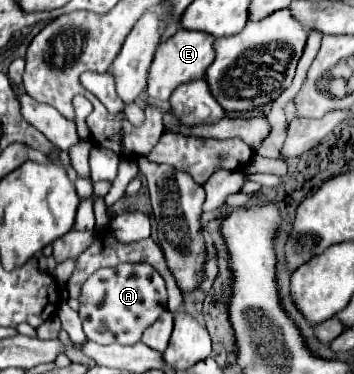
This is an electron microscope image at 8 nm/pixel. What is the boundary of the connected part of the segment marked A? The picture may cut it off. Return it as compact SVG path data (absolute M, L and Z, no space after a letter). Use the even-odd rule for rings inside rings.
M118 264L90 274L82 284L78 302L78 314L88 340L132 346L140 342L142 332L166 310L166 286L162 276L150 264Z

